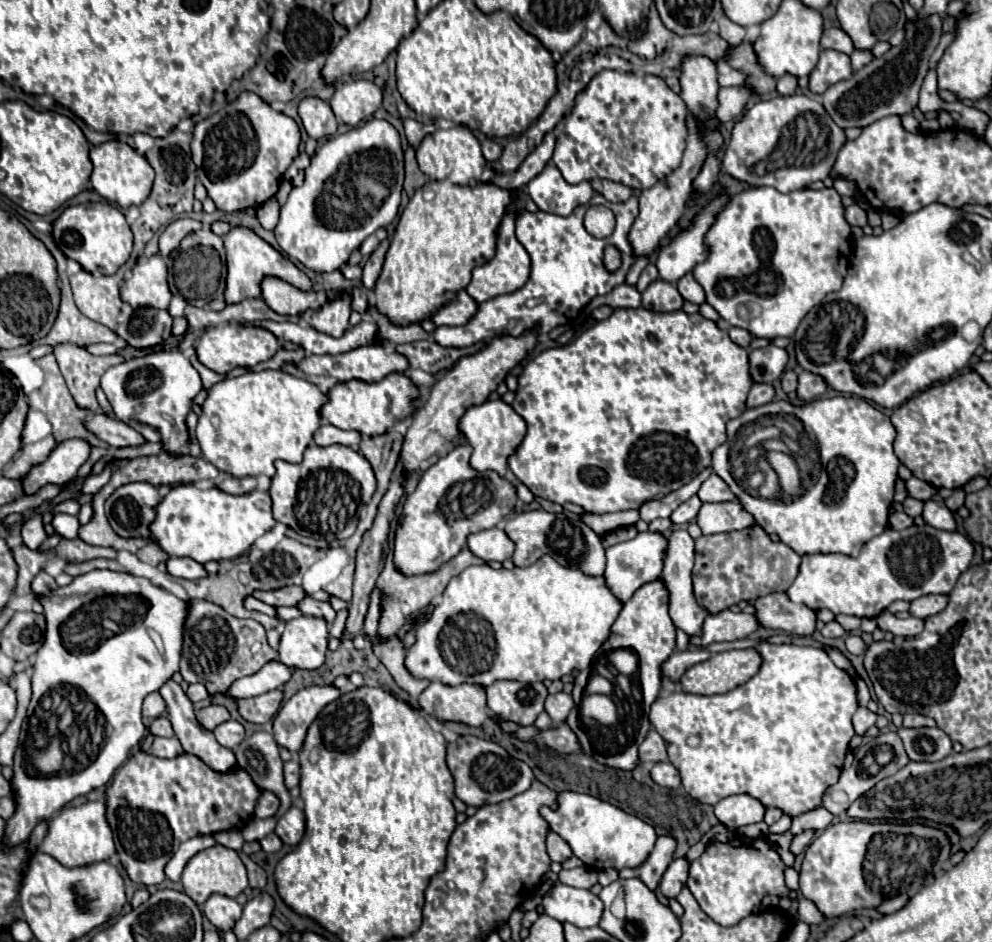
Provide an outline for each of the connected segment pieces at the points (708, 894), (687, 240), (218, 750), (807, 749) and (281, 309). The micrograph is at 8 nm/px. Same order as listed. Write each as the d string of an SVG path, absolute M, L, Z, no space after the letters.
M764 836L738 842L738 846L732 842L712 842L706 846L704 854L690 864L690 876L686 884L700 908L714 922L720 926L734 926L750 916L764 896L776 894L786 898L790 894L788 886L784 884L784 870L786 864Z
M722 196L714 200L710 206L704 208L702 214L694 218L694 226L690 230L680 232L666 248L660 250L656 268L662 280L676 284L684 274L692 272L692 268L706 260L706 244L704 244L704 234L714 222L714 216L720 212L720 208L726 204L728 196Z
M168 680L168 682L160 688L160 694L162 694L164 702L166 702L168 718L170 718L170 722L172 722L172 728L174 728L178 740L180 740L182 746L184 746L184 752L198 756L198 758L204 760L212 770L222 772L222 774L226 774L226 772L238 768L238 766L236 766L234 752L228 750L228 748L224 748L224 746L220 746L220 744L216 742L214 734L212 734L210 730L206 730L206 728L196 720L196 716L194 716L194 706L192 706L192 702L188 700L188 696L184 694L184 690L180 688L180 684L176 684L174 680Z
M762 642L756 650L762 654L764 662L762 662L762 668L758 670L758 674L754 678L750 678L746 684L742 684L726 694L714 694L714 696L698 696L698 694L688 694L688 692L672 692L670 696L660 696L650 708L650 714L648 714L650 726L664 738L666 748L668 748L668 760L678 768L680 778L682 778L682 786L684 786L686 794L690 794L694 800L714 806L726 796L748 794L748 796L754 796L756 800L760 800L766 808L780 808L786 816L798 816L798 814L804 814L804 812L818 808L822 804L822 796L824 796L826 788L832 786L834 782L838 782L838 778L840 778L844 756L848 750L848 742L854 736L852 714L858 708L856 686L854 686L854 680L850 678L850 674L836 668L834 662L828 658L828 654L822 648L792 646L792 644L776 646L776 644Z
M264 278L262 296L274 312L284 316L300 316L308 308L320 308L320 300L314 290L298 290L280 278Z

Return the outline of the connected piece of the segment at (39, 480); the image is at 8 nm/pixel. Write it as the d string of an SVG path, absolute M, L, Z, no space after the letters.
M66 440L58 444L46 458L46 462L34 466L30 474L22 480L24 492L34 494L44 484L64 484L78 474L78 468L86 462L90 454L90 444L84 440Z

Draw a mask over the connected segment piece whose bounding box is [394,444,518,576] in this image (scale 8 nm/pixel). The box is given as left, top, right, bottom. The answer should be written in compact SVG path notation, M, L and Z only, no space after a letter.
M458 446L436 464L432 464L420 478L416 490L406 496L402 514L394 536L394 566L404 576L430 574L444 562L456 556L466 536L488 530L500 524L516 506L516 490L496 472L474 472L468 464L470 446Z

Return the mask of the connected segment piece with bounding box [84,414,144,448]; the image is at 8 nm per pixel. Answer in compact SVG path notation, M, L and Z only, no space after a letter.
M94 414L88 422L84 422L84 426L96 438L108 442L112 448L138 446L138 444L144 442L144 438L136 430L132 430L124 422L118 422L114 418L108 418L106 414Z

